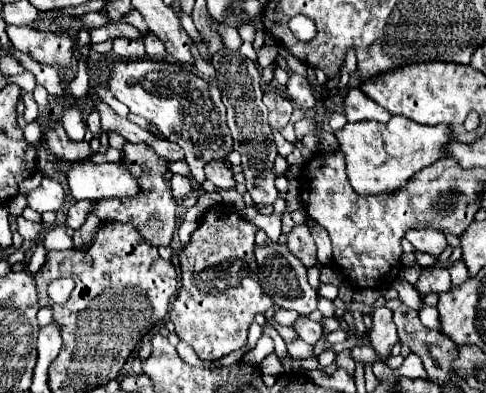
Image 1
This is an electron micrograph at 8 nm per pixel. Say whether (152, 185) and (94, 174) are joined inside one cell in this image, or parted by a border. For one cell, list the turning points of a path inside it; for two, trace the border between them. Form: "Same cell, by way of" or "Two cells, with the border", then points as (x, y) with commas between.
Two cells, with the border (92, 202), (102, 198), (135, 196), (141, 193), (138, 179), (135, 179), (135, 176), (131, 175), (131, 172), (120, 162)

